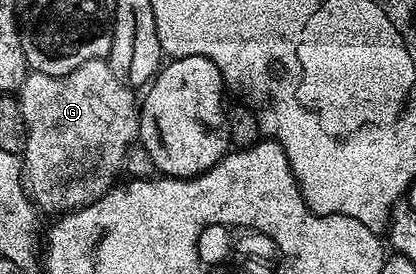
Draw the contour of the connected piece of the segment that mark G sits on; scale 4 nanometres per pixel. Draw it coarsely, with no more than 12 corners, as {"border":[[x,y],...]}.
{"border":[[109,61],[27,73],[22,185],[69,214],[115,189],[140,138]]}

